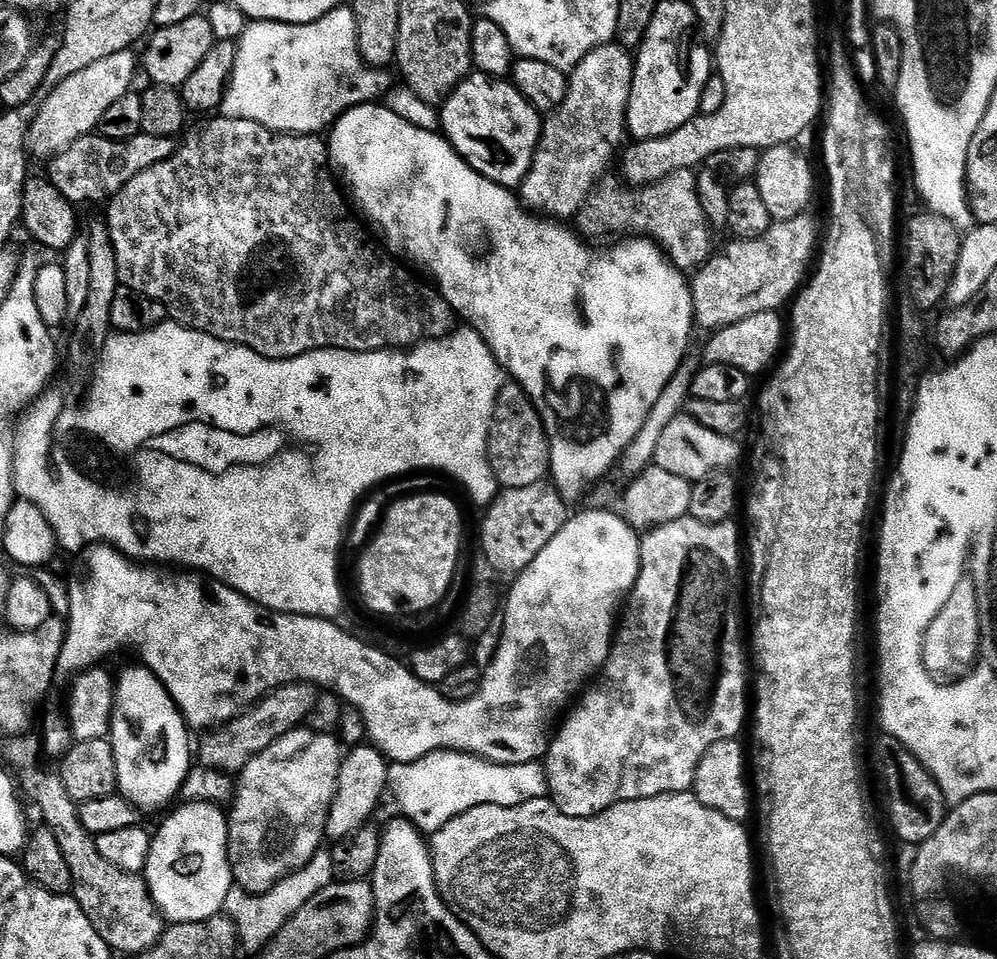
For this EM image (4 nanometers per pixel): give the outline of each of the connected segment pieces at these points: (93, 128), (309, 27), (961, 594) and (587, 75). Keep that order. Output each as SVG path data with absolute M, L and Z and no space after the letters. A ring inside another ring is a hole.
M135 51L119 52L110 58L81 67L81 72L68 76L48 96L30 124L30 148L40 156L51 157L62 153L78 138L91 136L99 129L100 120L106 110L124 95L131 93L132 79L136 76L138 56ZM36 151L36 152L35 152ZM52 152L52 153L51 153Z
M351 7L330 10L312 24L283 24L273 20L257 20L247 25L236 46L236 64L224 94L223 115L235 120L249 120L266 126L271 132L289 134L320 134L348 111L359 104L379 101L383 92L392 88L392 80L384 70L373 70L360 57L356 37L356 16Z
M965 578L958 582L958 586L954 586L950 602L946 602L944 609L932 617L924 634L924 665L934 678L963 677L975 665L980 646L980 611L976 601L976 587L972 579Z
M603 44L584 56L569 73L566 98L543 121L540 145L536 148L534 162L518 189L523 207L548 218L575 217L593 192L593 187L609 171L612 156L619 151L619 144L626 136L627 111L633 84L635 61L631 53L618 44Z

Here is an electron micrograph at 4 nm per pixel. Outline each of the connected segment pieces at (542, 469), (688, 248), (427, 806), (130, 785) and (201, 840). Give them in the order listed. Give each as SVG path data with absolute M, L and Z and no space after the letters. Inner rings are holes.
M505 382L498 394L496 404L500 408L500 414L504 414L504 418L506 418L502 422L502 424L508 426L506 432L510 432L510 428L512 428L514 434L504 434L506 438L494 438L494 442L502 442L502 440L508 440L508 436L516 436L516 446L498 446L498 444L496 446L486 446L486 455L492 467L492 473L499 482L501 489L531 486L534 482L545 479L552 467L548 431L544 429L540 412L534 406L530 394L526 394L526 390L521 384ZM498 454L500 454L500 458L506 458L506 460L498 460ZM512 460L514 460L516 466L512 466Z
M680 168L677 172L672 172L666 178L662 178L657 184L640 188L644 196L648 196L648 219L650 220L648 228L652 228L648 236L650 237L652 233L656 232L652 240L660 245L664 255L681 270L699 269L710 259L714 252L711 236L713 233L710 231L708 220L704 217L702 205L696 193L696 179L697 173L693 169Z
M451 750L432 752L409 764L393 763L388 770L388 788L390 796L404 811L401 812L403 819L411 820L424 834L442 830L446 822L466 810L474 810L474 806L518 806L549 795L544 769L539 763L492 764L480 756Z
M147 666L128 668L116 680L116 705L112 711L110 743L116 763L116 787L141 813L167 809L175 796L181 795L184 781L194 767L194 744L188 741L189 725L184 713L176 707L164 683Z
M184 802L181 803L181 808L177 812L169 811L168 817L164 820L164 825L160 829L155 830L151 837L151 844L149 846L148 864L145 866L142 876L148 883L149 894L157 909L162 913L165 921L172 924L185 924L186 922L202 922L209 920L212 916L221 915L225 911L228 903L228 896L234 891L234 881L232 879L232 867L228 861L228 816L225 809L221 805L213 804L211 802Z

